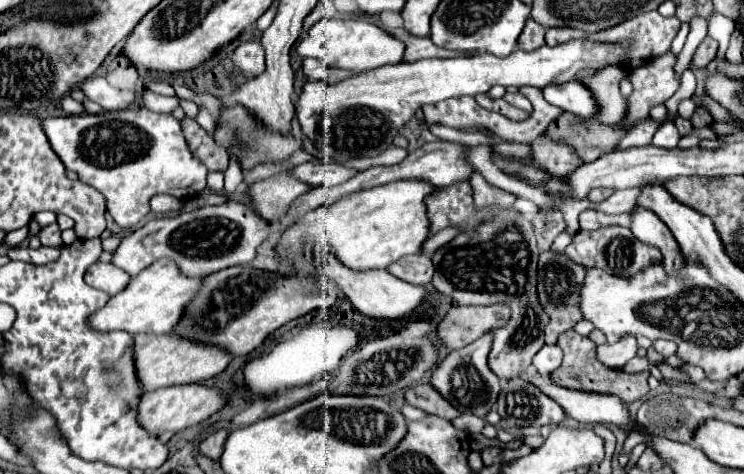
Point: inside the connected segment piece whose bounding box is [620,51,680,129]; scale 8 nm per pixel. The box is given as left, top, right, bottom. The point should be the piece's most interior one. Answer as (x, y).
(654, 82)

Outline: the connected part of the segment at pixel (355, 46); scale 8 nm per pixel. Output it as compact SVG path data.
M320 19L308 31L308 35L298 43L296 51L300 57L316 57L324 61L328 67L340 67L340 69L350 69L354 73L362 73L362 71L376 69L382 65L400 63L404 55L404 43L388 35L382 27L368 23L368 21Z

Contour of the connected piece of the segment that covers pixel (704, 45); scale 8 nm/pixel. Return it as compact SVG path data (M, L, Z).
M706 37L706 39L698 45L692 63L694 63L696 67L704 67L704 65L708 65L708 63L714 59L716 49L718 49L718 43L716 43L712 37Z

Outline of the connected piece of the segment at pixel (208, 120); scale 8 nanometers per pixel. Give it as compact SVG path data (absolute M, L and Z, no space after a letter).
M198 107L198 115L196 115L196 121L198 121L198 125L202 125L210 135L212 135L212 127L214 127L214 121L212 121L214 117L210 115L210 111L206 109L206 107Z

